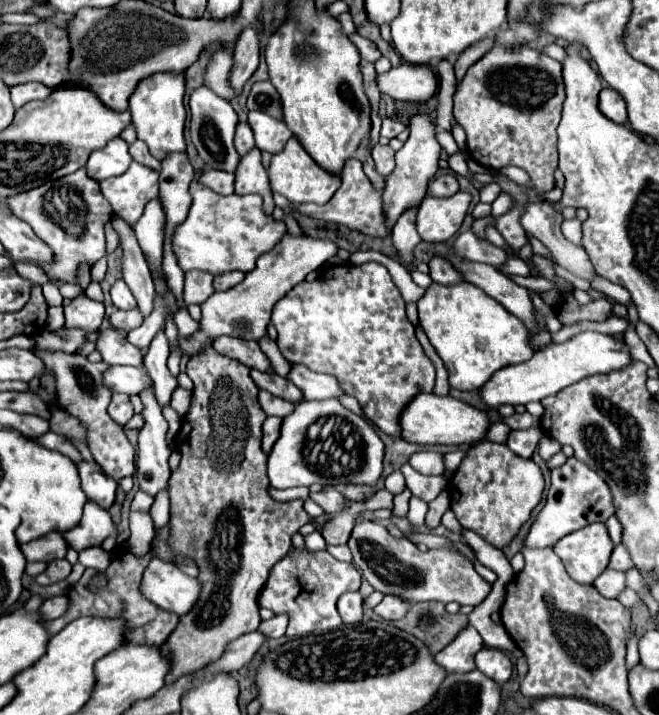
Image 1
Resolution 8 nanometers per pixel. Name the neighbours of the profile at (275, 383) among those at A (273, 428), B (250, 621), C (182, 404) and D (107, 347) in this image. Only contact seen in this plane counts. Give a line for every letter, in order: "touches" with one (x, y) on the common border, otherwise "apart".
A: apart
B: touches (252, 380)
C: apart
D: apart

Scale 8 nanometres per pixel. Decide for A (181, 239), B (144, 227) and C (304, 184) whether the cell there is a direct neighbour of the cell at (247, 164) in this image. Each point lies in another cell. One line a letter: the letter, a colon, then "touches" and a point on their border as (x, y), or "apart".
A: touches (259, 196)
B: apart
C: touches (269, 181)

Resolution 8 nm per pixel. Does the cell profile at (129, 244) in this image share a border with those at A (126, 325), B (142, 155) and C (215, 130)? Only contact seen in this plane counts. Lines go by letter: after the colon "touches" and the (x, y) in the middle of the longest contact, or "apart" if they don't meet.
A: touches (140, 312)
B: apart
C: apart

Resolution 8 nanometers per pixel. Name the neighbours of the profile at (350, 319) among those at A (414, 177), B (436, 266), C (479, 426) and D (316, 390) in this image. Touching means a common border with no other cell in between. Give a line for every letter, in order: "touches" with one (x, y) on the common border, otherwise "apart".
A: apart
B: apart
C: touches (404, 407)
D: touches (322, 372)

